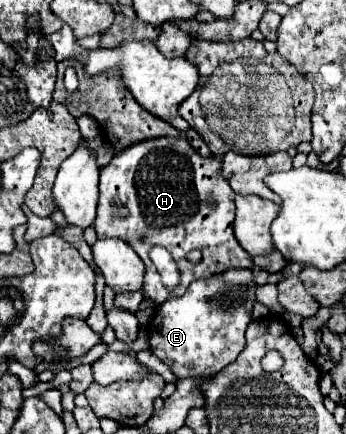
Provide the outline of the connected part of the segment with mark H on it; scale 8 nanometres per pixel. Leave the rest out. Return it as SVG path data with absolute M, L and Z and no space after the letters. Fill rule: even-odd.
M164 136L164 138L144 140L114 156L110 164L100 170L100 202L98 202L98 216L94 220L94 228L98 232L98 238L122 238L136 250L136 254L146 264L144 286L142 286L144 296L158 306L170 296L182 296L188 284L196 278L208 278L228 268L252 268L250 254L238 244L232 232L234 196L236 194L232 192L232 188L228 188L228 182L220 174L220 160L212 156L202 158L200 154L194 152L194 148L188 144L186 138ZM156 244L164 246L172 254L180 270L180 284L174 290L168 290L162 284L160 274L156 272L154 264L148 260L148 250ZM194 248L202 252L202 260L196 264L186 258L186 254Z

